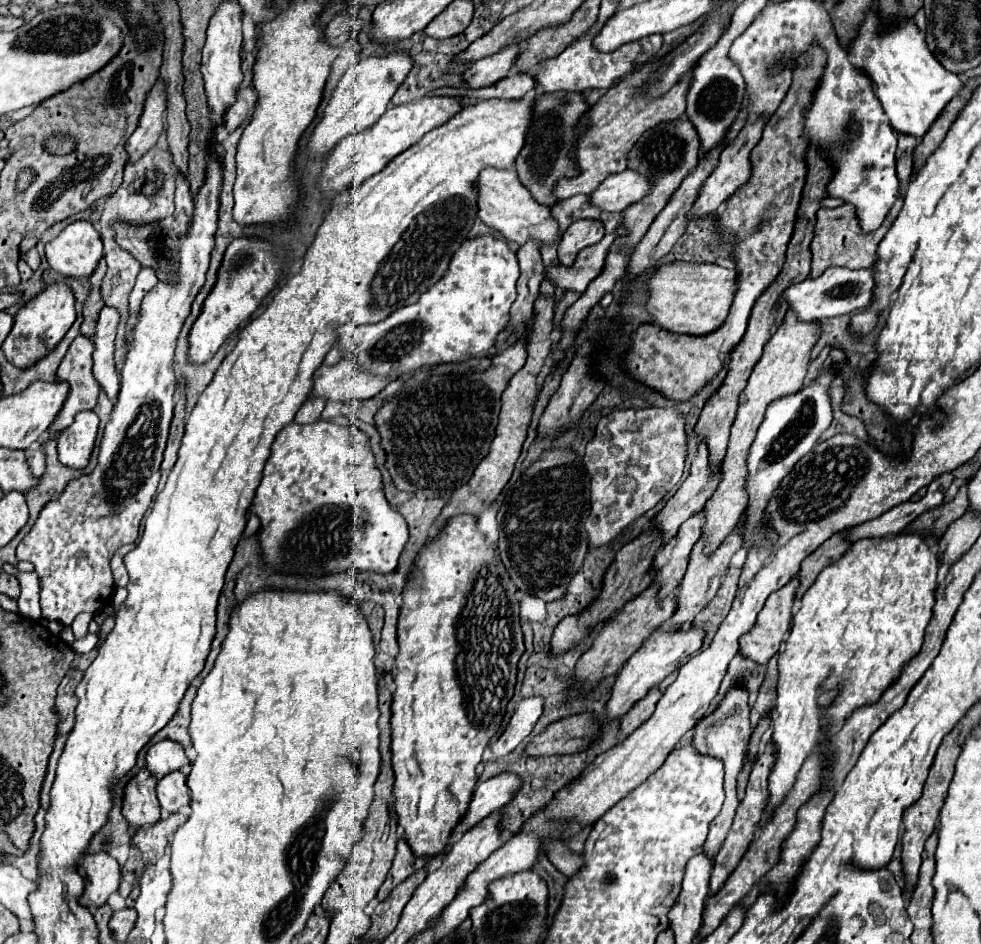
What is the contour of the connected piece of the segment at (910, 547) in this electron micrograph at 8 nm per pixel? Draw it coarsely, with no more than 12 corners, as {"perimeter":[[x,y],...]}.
{"perimeter":[[854,542],[804,592],[778,664],[772,812],[822,738],[920,652],[936,554]]}

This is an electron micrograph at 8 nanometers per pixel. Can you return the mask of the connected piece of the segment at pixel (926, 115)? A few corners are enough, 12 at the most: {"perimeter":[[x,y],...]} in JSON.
{"perimeter":[[868,12],[848,58],[898,134],[922,138],[964,82],[914,20]]}

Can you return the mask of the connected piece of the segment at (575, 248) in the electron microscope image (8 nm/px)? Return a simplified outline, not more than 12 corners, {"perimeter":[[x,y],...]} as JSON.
{"perimeter":[[576,220],[558,244],[558,260],[576,254],[602,240],[600,220]]}

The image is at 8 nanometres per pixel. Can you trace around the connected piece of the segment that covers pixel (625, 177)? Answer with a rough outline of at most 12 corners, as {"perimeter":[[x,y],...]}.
{"perimeter":[[624,170],[608,176],[592,204],[624,212],[652,192],[652,182]]}

